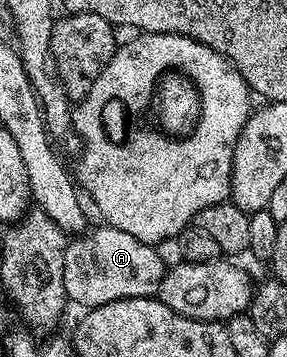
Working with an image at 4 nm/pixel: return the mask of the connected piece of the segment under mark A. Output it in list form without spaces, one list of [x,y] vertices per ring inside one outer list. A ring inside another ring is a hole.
[[[100,225],[100,230],[72,237],[65,248],[65,292],[82,308],[109,304],[122,298],[150,298],[158,295],[165,265],[156,247],[137,240],[116,226]]]

